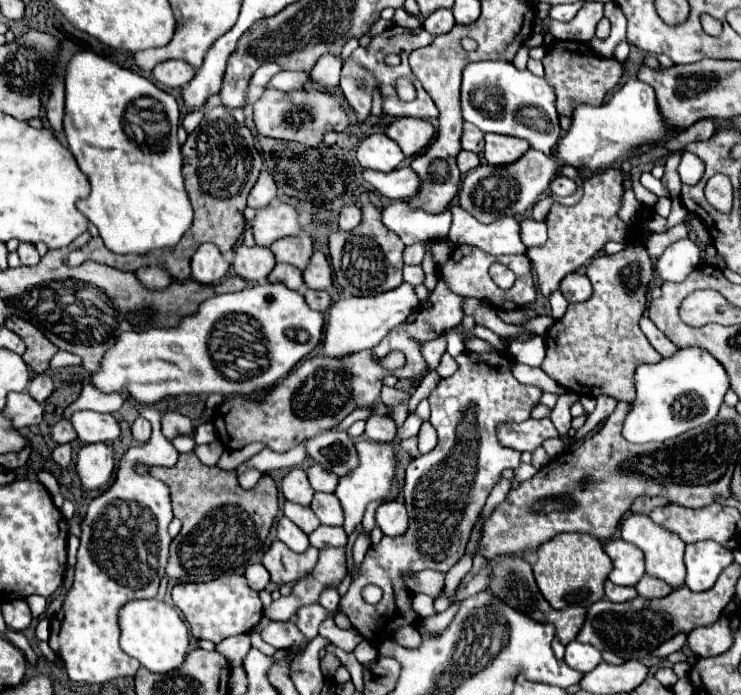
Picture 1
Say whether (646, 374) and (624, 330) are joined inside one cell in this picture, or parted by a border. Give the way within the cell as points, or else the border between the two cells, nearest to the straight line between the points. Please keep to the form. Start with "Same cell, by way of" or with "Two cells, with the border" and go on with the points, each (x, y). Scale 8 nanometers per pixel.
Two cells, with the border (632, 402), (632, 400), (635, 400), (636, 395), (635, 371), (639, 368), (639, 365), (659, 363), (664, 358)

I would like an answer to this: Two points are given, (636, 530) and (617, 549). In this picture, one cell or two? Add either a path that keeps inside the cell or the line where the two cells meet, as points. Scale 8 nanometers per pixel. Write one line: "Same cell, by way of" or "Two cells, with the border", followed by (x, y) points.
Two cells, with the border (622, 538), (623, 541), (626, 541), (627, 543), (632, 543), (636, 548), (640, 549), (640, 552), (643, 552), (644, 560), (646, 563), (646, 574)

